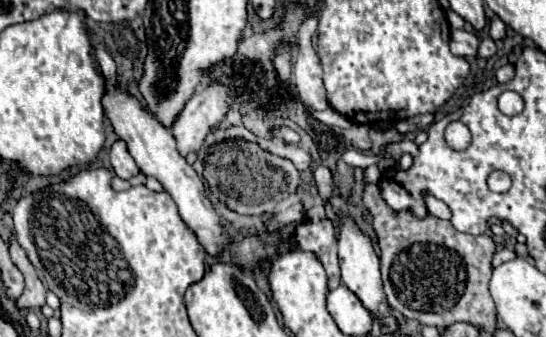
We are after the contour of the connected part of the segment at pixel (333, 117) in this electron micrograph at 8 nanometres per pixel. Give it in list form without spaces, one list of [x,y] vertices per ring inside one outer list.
[[[306,105],[306,109],[308,109],[308,112],[312,117],[315,119],[318,119],[319,121],[322,121],[322,123],[328,125],[328,126],[337,126],[342,129],[349,128],[352,125],[352,121],[348,119],[344,115],[340,115],[335,109],[328,108],[325,112],[322,111],[316,111],[309,105]]]

